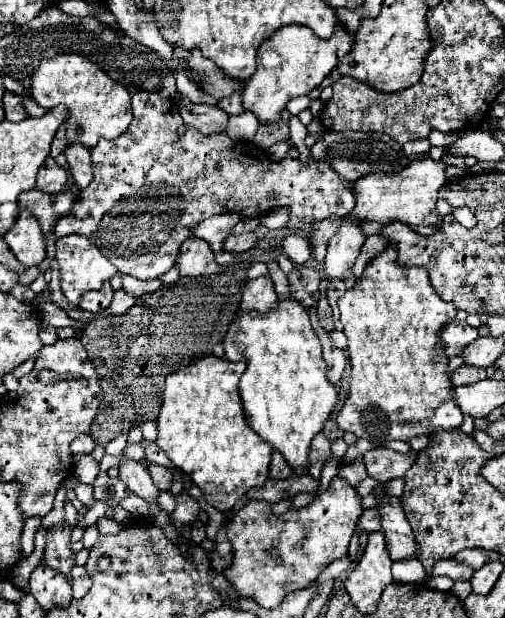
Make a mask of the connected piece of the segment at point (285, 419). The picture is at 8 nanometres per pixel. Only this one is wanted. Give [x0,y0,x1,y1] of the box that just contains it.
[223,275,339,475]

